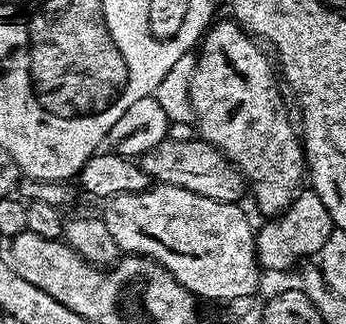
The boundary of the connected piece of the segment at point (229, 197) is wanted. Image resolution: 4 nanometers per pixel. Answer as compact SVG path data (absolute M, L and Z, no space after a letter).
M167 139L162 141L140 157L140 164L144 171L148 171L151 182L172 187L184 187L196 195L204 195L204 199L238 203L243 200L241 198L242 192L245 194L248 189L247 182L234 164L215 145L210 145L201 139Z

